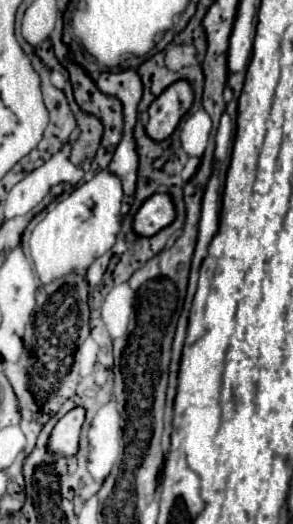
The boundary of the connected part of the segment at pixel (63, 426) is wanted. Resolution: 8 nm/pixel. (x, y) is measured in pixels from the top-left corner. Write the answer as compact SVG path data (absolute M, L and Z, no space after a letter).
M77 406L67 412L51 432L51 452L61 452L65 456L73 456L79 450L79 434L85 420L85 408Z

